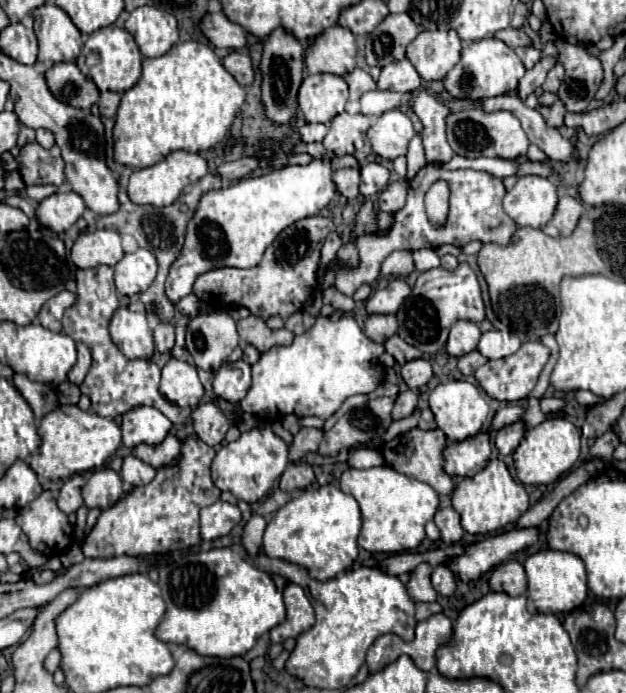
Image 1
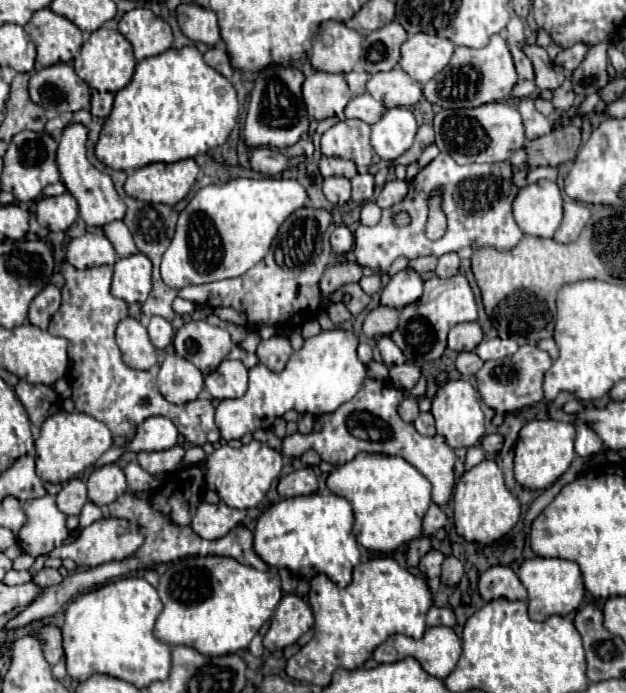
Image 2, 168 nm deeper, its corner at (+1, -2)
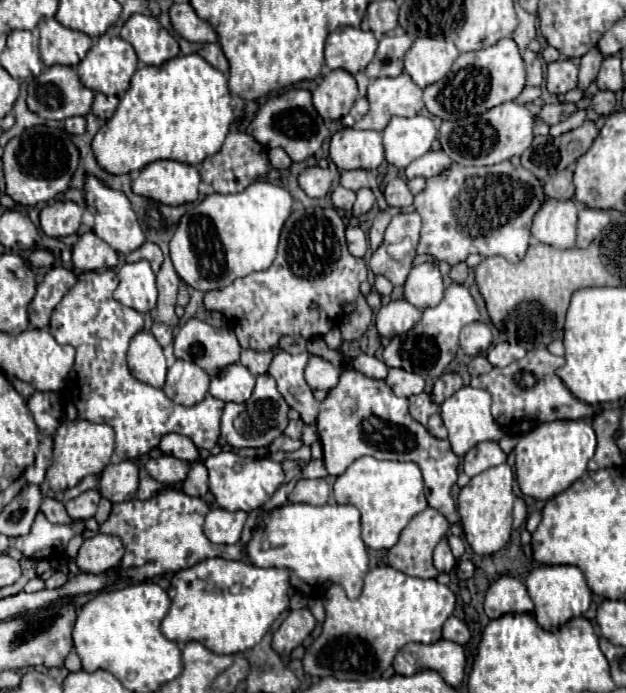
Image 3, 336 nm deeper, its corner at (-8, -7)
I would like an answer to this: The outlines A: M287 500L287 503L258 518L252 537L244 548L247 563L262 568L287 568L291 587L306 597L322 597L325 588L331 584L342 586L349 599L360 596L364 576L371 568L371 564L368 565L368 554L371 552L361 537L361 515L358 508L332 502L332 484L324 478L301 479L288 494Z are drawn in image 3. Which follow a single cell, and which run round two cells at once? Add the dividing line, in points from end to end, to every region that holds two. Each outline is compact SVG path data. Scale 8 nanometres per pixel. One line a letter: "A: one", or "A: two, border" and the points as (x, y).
A: two, border (331, 501), (319, 505), (287, 502)

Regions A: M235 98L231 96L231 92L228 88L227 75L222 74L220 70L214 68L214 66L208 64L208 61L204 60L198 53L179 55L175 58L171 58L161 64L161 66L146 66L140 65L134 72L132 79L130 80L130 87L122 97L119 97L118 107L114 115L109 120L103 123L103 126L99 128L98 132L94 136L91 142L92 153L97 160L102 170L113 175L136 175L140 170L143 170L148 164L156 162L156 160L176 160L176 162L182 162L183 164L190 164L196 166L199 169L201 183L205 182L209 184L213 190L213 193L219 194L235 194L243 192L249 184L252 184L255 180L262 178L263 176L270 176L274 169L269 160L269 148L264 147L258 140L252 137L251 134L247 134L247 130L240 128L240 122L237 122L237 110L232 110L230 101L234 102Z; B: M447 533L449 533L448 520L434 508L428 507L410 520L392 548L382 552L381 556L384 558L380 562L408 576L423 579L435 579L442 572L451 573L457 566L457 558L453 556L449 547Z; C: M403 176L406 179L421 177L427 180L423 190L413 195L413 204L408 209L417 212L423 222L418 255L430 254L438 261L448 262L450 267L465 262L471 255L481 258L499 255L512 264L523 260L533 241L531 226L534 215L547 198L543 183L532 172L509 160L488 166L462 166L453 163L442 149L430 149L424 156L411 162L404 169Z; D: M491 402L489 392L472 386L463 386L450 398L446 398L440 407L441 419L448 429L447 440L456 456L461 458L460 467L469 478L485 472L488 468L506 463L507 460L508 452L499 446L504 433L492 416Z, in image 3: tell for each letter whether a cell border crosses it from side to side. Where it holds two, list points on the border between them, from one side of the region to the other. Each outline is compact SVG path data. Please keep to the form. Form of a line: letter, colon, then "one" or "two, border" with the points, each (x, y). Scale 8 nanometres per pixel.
A: two, border (236, 121), (230, 125), (220, 147), (214, 153), (208, 155), (198, 167)
B: two, border (446, 536), (432, 550), (432, 563), (438, 573)
C: two, border (452, 162), (448, 169), (427, 181)
D: two, border (498, 443), (491, 440), (477, 443), (462, 459)

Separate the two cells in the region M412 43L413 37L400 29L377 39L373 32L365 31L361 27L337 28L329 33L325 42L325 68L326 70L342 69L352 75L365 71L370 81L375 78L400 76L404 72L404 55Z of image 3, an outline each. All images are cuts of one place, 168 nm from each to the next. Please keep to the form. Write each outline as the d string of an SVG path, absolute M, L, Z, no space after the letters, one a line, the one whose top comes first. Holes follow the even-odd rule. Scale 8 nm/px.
M341 27L325 42L326 70L342 69L352 75L365 71L376 54L379 39L361 27Z
M400 29L381 37L374 59L365 69L370 81L381 77L400 76L404 72L404 55L412 43L413 37Z

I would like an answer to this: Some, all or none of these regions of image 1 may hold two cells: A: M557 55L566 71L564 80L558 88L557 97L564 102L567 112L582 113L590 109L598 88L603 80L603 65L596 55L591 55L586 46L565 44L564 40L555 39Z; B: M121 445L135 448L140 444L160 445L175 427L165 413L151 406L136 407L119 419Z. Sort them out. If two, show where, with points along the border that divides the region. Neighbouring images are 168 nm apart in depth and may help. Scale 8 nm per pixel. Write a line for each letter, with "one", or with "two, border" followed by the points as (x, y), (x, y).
A: one
B: one

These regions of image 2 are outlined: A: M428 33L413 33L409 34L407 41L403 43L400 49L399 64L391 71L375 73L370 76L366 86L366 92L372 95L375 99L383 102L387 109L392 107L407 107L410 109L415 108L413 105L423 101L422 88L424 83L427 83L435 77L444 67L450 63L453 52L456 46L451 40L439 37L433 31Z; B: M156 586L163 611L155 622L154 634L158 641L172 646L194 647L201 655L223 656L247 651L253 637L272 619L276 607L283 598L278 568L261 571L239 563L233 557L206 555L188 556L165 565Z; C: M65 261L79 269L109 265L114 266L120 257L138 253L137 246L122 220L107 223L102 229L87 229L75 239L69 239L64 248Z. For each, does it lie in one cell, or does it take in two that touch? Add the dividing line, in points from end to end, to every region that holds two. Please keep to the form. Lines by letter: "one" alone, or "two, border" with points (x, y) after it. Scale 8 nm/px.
A: two, border (398, 65), (410, 75), (422, 85)
B: one
C: two, border (101, 229), (102, 233), (112, 244), (118, 257)

